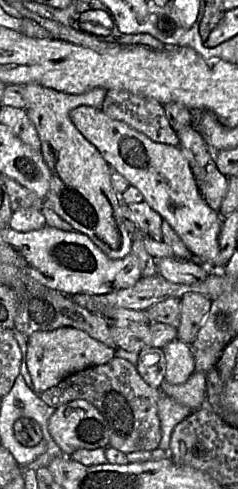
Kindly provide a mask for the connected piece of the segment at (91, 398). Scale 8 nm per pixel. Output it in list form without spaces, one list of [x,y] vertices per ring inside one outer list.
[[[114,356],[109,362],[74,372],[57,385],[39,394],[50,407],[57,409],[74,400],[86,400],[104,417],[110,432],[109,446],[128,454],[159,448],[162,438],[157,404],[162,392],[149,386],[129,361]]]

